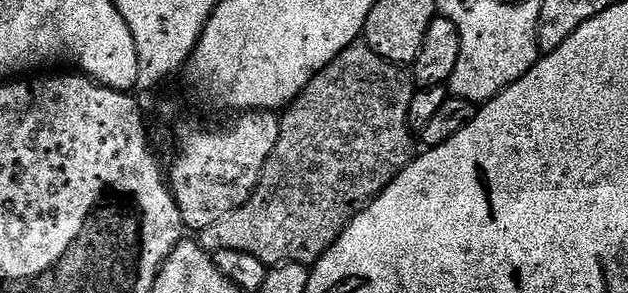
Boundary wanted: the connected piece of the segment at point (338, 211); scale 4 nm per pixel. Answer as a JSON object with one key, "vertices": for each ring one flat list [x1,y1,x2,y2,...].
{"vertices":[[359,41,353,43,350,47,345,47,331,63,324,65,324,69,317,71,312,77,312,81,308,81,305,89,291,101,289,107,281,112,280,137,276,141,276,149,272,149,272,157,268,157,252,197,248,197,248,201,244,205,240,205,240,209,228,213,228,217,220,217,220,221,208,225,208,229,197,232,196,241,201,247,211,253,224,249,250,253,252,257,256,257,256,261,266,264,267,268,270,269,281,267,284,263,314,264,338,240,338,235,357,217,358,212,373,201,410,164,412,158,412,152,410,152,412,132,406,117,408,109,412,105,412,97,416,87,411,76,407,72,405,75,402,71,405,70,399,64,389,63,387,59,380,57,365,41]]}

